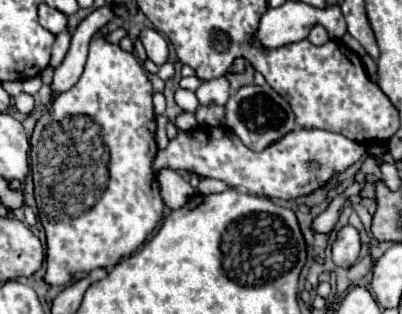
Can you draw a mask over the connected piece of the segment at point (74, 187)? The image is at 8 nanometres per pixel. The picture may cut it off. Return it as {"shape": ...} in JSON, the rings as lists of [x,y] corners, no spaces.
{"shape":[[[95,38],[95,40],[91,40],[89,58],[87,58],[87,64],[85,64],[85,70],[83,70],[79,82],[73,88],[69,88],[67,92],[61,92],[53,100],[53,104],[49,108],[49,114],[43,114],[37,120],[33,136],[31,136],[29,158],[31,158],[31,172],[33,172],[33,182],[35,182],[35,200],[37,200],[37,208],[39,208],[39,218],[41,218],[41,224],[45,228],[45,234],[47,234],[47,274],[45,274],[45,282],[63,286],[63,284],[69,282],[73,272],[91,272],[95,268],[113,268],[119,262],[119,258],[131,254],[139,244],[143,244],[147,234],[161,220],[163,200],[161,200],[161,194],[159,194],[157,178],[155,178],[153,168],[151,168],[153,158],[157,154],[155,112],[153,112],[151,94],[153,94],[151,82],[145,76],[143,68],[139,66],[137,58],[131,52],[121,50],[117,44],[105,42],[105,38]]]}

